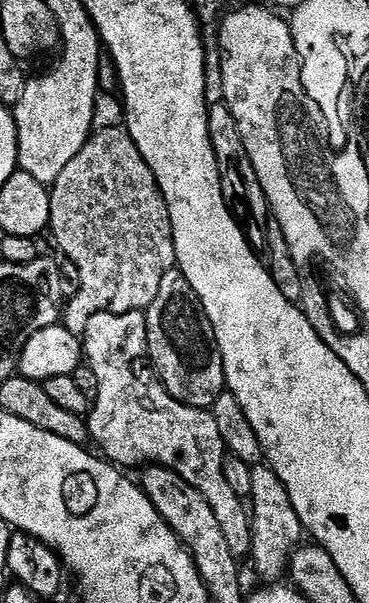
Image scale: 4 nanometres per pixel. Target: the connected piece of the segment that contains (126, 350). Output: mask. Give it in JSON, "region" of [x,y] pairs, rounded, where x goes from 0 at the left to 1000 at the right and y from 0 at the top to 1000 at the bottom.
{"region":[[[344,517],[336,524],[309,524],[301,519],[260,521],[233,532],[236,552],[222,552],[220,569],[230,585],[233,602],[247,602],[247,617],[257,622],[257,653],[252,650],[252,675],[236,693],[236,716],[247,730],[268,740],[266,748],[304,769],[325,773],[331,778],[366,776],[374,769],[385,773],[439,773],[461,776],[477,783],[501,799],[512,799],[512,806],[523,806],[547,823],[566,833],[566,839],[577,839],[577,846],[588,852],[591,881],[610,886],[610,892],[621,899],[621,905],[634,912],[640,924],[659,925],[680,914],[680,864],[675,861],[672,844],[664,841],[661,831],[634,816],[623,799],[604,784],[604,768],[610,765],[610,738],[602,730],[599,713],[591,711],[591,700],[569,682],[542,680],[534,677],[507,677],[499,670],[480,667],[453,652],[453,642],[431,632],[428,622],[417,609],[404,607],[398,589],[398,524]]]}

